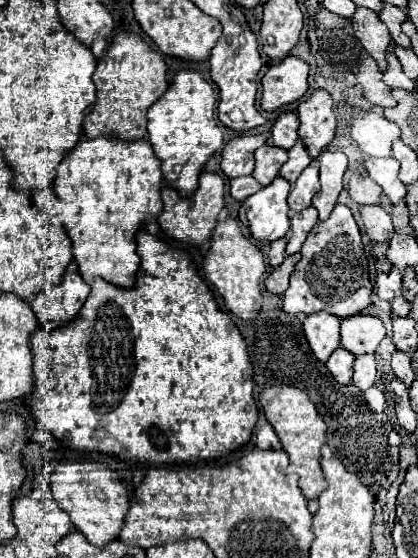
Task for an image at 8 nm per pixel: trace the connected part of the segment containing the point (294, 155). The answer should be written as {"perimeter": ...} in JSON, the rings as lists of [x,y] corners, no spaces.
{"perimeter":[[[297,140],[295,146],[289,150],[289,160],[281,166],[281,176],[293,184],[297,176],[311,164],[311,160],[313,158],[307,154],[307,148],[301,144],[301,140]]]}

